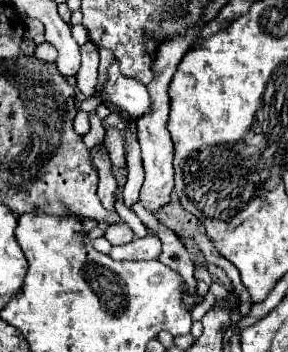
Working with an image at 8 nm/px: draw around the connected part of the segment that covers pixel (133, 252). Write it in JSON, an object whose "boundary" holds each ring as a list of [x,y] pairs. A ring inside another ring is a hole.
{"boundary":[[[134,237],[130,243],[120,245],[120,247],[112,247],[110,249],[110,257],[112,259],[156,259],[160,255],[160,239],[158,237]]]}

